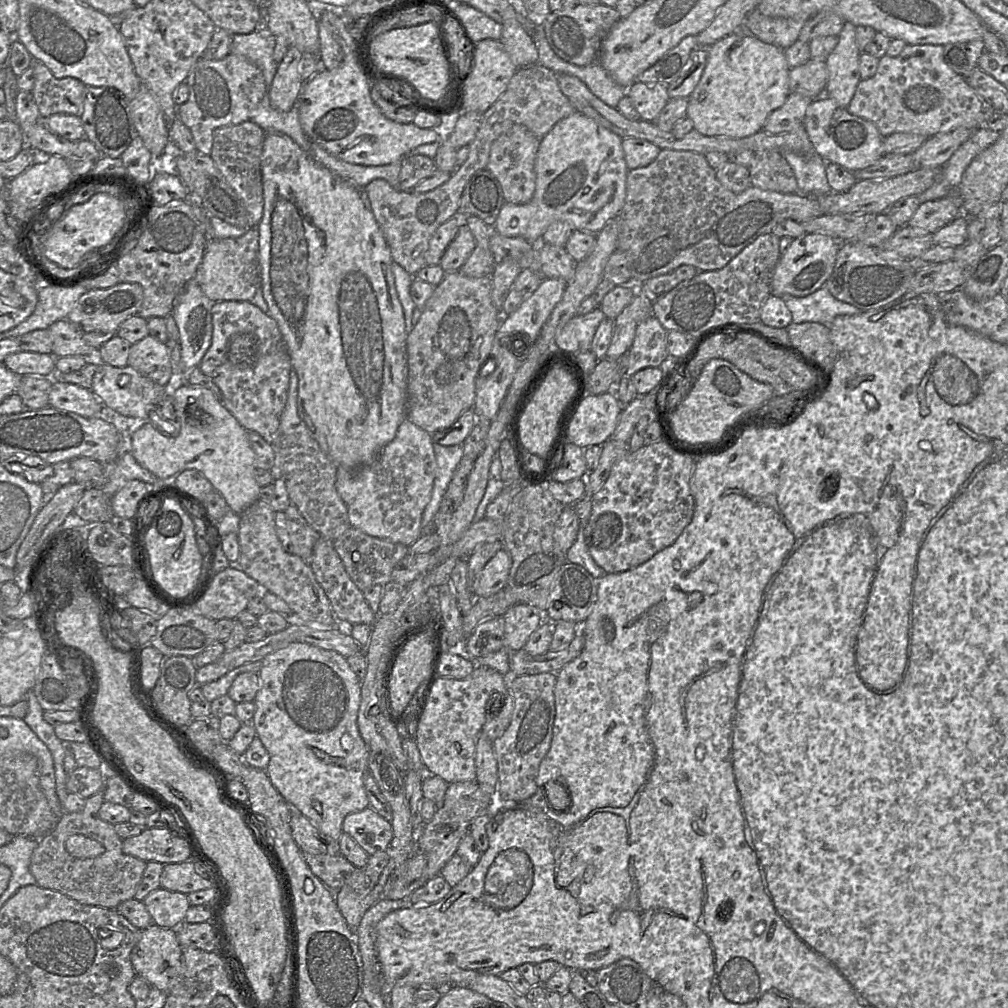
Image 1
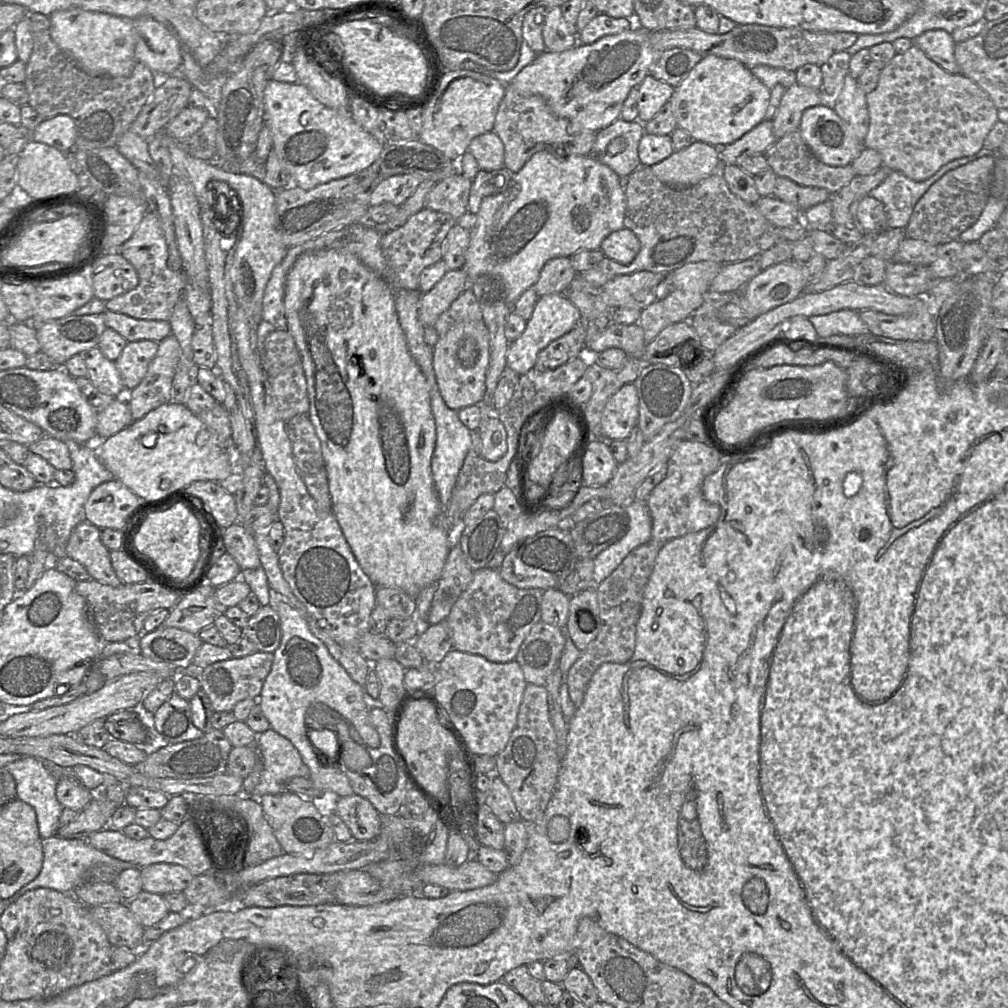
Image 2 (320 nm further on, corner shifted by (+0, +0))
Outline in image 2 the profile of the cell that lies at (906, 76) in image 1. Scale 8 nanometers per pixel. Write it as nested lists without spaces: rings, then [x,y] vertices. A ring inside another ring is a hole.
[[[912,46],[903,54],[897,54],[888,65],[881,70],[876,88],[866,94],[866,104],[869,113],[869,129],[863,140],[864,147],[876,150],[882,158],[882,166],[893,171],[898,171],[915,181],[924,181],[934,175],[943,165],[948,162],[964,157],[972,156],[983,148],[984,139],[998,121],[998,109],[990,96],[975,82],[962,74],[951,74],[929,59],[917,46]]]

